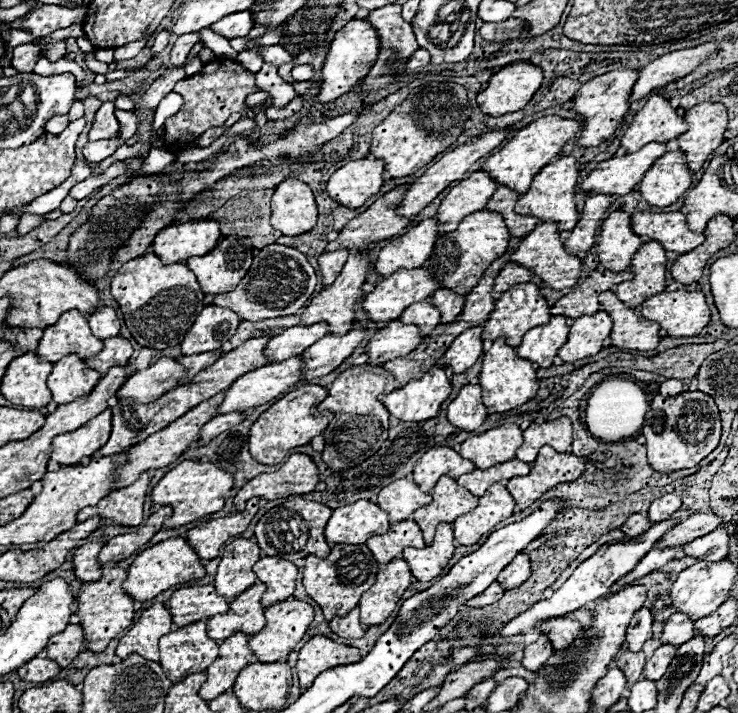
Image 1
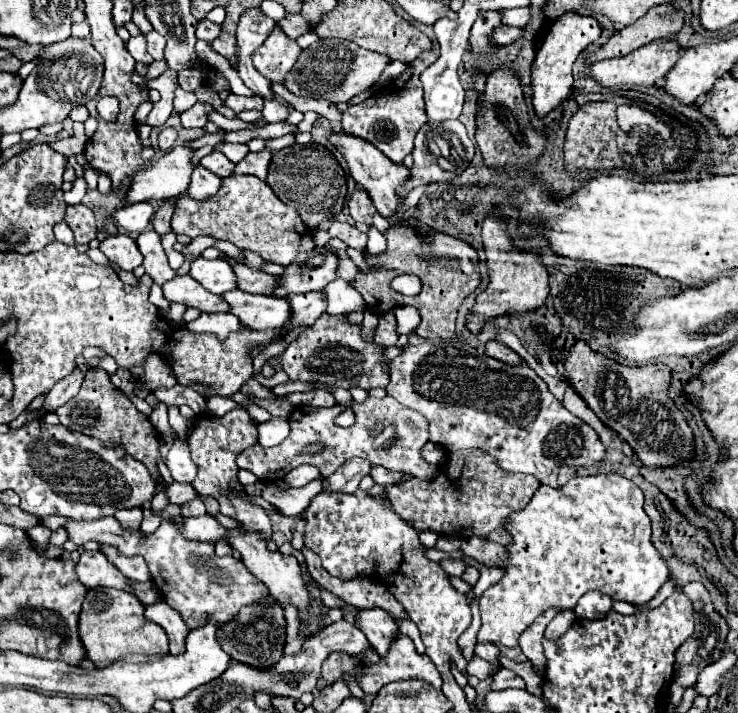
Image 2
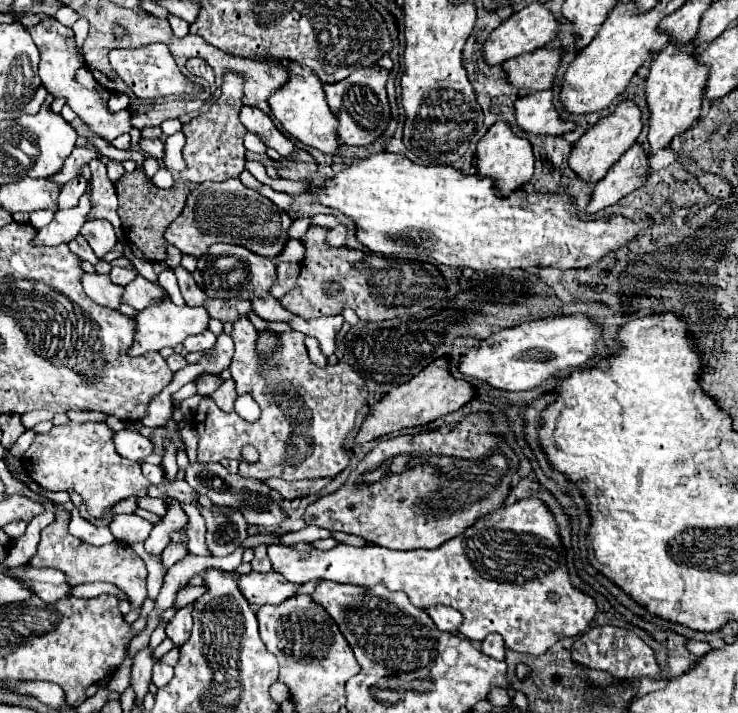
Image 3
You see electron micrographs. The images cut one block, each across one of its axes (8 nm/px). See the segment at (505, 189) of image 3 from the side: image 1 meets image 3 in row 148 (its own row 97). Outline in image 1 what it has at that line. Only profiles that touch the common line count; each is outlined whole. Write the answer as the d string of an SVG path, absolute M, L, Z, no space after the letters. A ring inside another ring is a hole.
M510 62L496 72L476 96L478 108L488 116L504 116L522 110L542 84L542 70L526 62Z

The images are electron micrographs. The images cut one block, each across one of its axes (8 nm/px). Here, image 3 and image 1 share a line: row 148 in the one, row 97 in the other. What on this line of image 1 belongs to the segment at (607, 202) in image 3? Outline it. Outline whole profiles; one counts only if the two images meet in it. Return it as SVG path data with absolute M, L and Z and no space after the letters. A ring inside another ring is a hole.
M708 42L708 44L702 44L702 46L696 46L696 48L682 48L682 50L674 50L674 52L668 52L660 58L656 58L654 62L650 62L648 66L640 68L638 72L638 80L632 88L632 94L630 94L630 102L636 102L636 100L642 100L644 96L652 94L654 90L674 82L674 80L680 80L684 78L686 74L690 74L700 62L704 62L714 50L718 48L718 44L714 42Z

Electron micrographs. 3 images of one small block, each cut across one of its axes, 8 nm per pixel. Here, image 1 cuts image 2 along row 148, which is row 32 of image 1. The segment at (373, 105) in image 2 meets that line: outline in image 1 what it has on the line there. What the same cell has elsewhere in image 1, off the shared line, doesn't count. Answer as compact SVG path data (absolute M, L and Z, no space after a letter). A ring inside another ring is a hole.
M388 4L388 6L382 6L378 10L372 10L366 16L366 20L370 20L370 24L374 24L374 28L380 34L380 54L378 54L378 62L372 66L370 74L366 78L362 78L356 88L360 88L360 90L376 90L376 88L392 84L396 80L396 76L404 72L406 58L418 48L418 44L416 44L416 38L414 38L414 32L412 32L410 24L404 22L400 14L402 14L400 4Z

